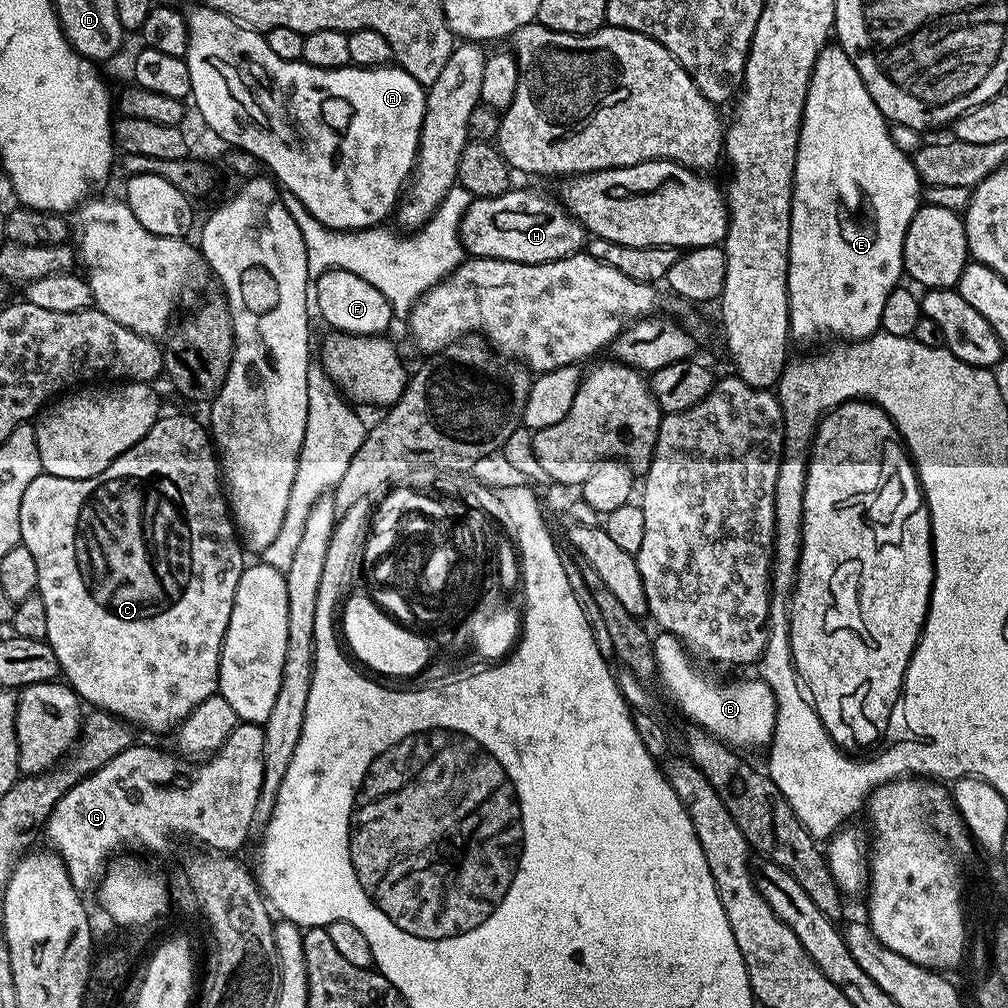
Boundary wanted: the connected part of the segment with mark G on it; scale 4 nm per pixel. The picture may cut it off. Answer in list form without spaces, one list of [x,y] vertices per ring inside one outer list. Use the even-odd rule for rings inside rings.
[[[237,723],[236,729],[226,738],[226,742],[222,742],[220,748],[211,753],[207,758],[192,759],[181,758],[175,751],[163,752],[160,748],[147,748],[140,742],[133,743],[132,747],[122,750],[122,754],[114,754],[114,758],[110,758],[110,762],[106,762],[106,766],[102,766],[98,770],[94,770],[86,778],[82,778],[70,790],[66,790],[66,794],[62,794],[62,798],[52,808],[52,813],[48,816],[46,825],[46,833],[48,832],[48,840],[51,851],[56,852],[62,858],[62,862],[66,866],[66,870],[70,874],[70,882],[74,882],[74,886],[81,890],[87,890],[88,887],[95,885],[101,874],[105,871],[106,865],[115,857],[115,852],[119,848],[134,846],[136,848],[144,847],[148,852],[164,852],[168,848],[168,843],[172,840],[172,835],[177,832],[180,836],[189,836],[192,840],[197,840],[197,845],[203,846],[205,849],[213,852],[222,852],[225,854],[236,854],[236,851],[243,846],[248,840],[248,827],[254,824],[254,806],[258,804],[258,794],[262,786],[262,746],[264,745],[264,729],[259,724]]]

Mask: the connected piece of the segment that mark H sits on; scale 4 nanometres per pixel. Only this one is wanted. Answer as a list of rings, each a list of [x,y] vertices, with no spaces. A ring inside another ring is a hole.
[[[518,188],[509,189],[506,194],[490,199],[475,197],[460,223],[460,241],[465,253],[474,258],[486,257],[532,265],[560,260],[562,257],[572,256],[573,253],[581,251],[586,242],[584,228],[565,211],[562,204],[555,199],[552,200],[532,190],[518,190]]]

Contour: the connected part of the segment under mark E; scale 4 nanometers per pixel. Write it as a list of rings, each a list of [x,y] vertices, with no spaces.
[[[829,43],[818,54],[812,71],[804,117],[800,127],[800,137],[798,138],[794,178],[792,179],[792,225],[790,226],[790,246],[788,247],[788,326],[795,339],[797,336],[800,340],[812,340],[815,338],[816,332],[829,332],[830,335],[836,336],[832,338],[851,342],[865,340],[866,337],[881,331],[882,309],[886,307],[886,298],[890,298],[890,294],[901,283],[902,277],[905,275],[906,230],[921,206],[922,181],[916,169],[915,159],[900,150],[891,138],[889,121],[885,120],[883,114],[878,110],[878,106],[874,106],[874,98],[870,98],[870,90],[866,90],[866,82],[862,82],[862,74],[858,74],[854,62],[846,54],[846,50],[842,50],[839,43]]]

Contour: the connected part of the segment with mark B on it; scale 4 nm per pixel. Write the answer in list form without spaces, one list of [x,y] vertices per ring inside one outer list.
[[[663,630],[655,633],[652,649],[656,659],[656,676],[662,687],[668,691],[676,708],[697,728],[716,737],[733,750],[744,748],[767,749],[772,742],[776,721],[776,699],[759,678],[738,680],[730,684],[718,684],[704,672],[699,672],[688,657],[689,651],[674,634]]]

